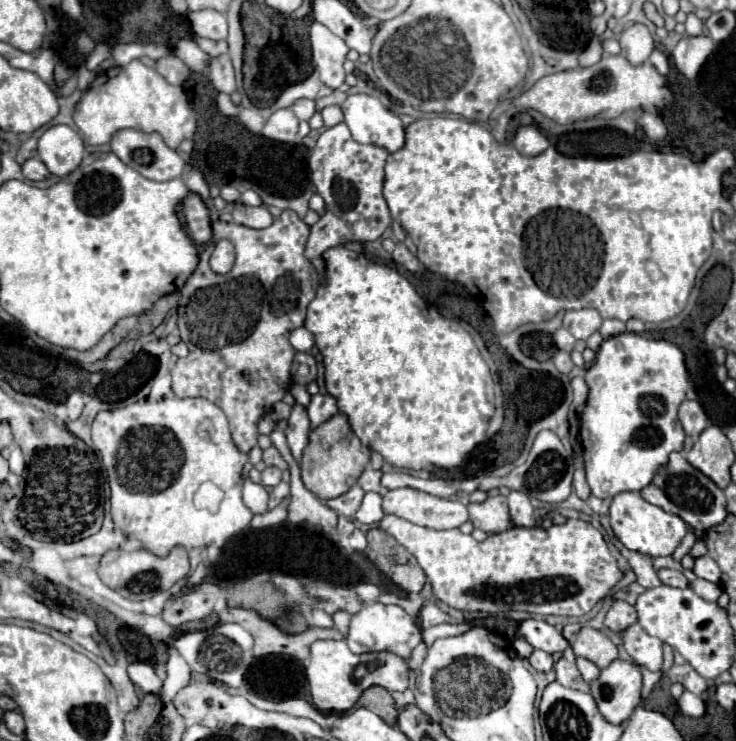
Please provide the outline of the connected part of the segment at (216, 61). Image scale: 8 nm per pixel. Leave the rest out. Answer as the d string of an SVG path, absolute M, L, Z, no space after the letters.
M230 56L212 58L208 78L218 92L226 92L226 94L236 92L236 78L234 78L234 68L230 62Z

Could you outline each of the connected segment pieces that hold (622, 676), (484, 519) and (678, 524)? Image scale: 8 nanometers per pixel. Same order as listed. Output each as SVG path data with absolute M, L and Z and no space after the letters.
M614 660L608 668L602 670L600 678L596 678L596 682L592 682L590 688L602 716L608 722L612 724L626 722L632 710L640 704L642 692L640 666L634 662Z
M488 496L484 502L468 504L470 520L476 528L492 534L492 532L504 532L510 522L508 514L508 502L506 496Z
M620 492L614 496L610 506L610 526L616 534L616 538L634 552L646 554L646 556L672 556L676 546L682 542L684 534L688 532L686 522L670 512L664 512L660 506L654 506L646 502L640 492Z

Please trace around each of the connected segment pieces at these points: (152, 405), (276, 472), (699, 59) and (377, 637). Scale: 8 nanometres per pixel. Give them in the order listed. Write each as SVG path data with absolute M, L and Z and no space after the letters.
M164 398L164 400L158 400L158 402L148 402L148 400L140 400L132 406L126 406L126 408L118 408L118 410L108 410L108 412L100 412L96 418L94 418L94 424L92 424L92 442L94 442L94 448L100 452L102 456L102 464L108 472L108 480L110 480L110 502L112 502L112 520L114 524L128 532L128 534L134 534L146 550L152 550L154 554L168 554L168 550L172 550L174 546L184 546L184 548L196 548L196 546L224 546L228 538L232 538L234 534L242 532L250 520L252 520L252 512L244 506L242 502L242 484L244 484L244 478L242 478L242 468L244 464L248 462L248 454L240 452L234 442L232 442L232 436L230 436L230 428L228 428L228 420L226 420L226 414L212 402L204 400L204 398Z
M266 468L262 472L262 484L264 486L276 486L282 480L282 470L280 468Z
M684 36L678 42L678 46L672 50L672 58L676 68L686 78L696 78L700 66L706 62L712 50L714 50L714 42L710 36Z
M370 602L360 612L356 612L352 616L346 642L348 642L348 648L354 654L392 652L400 658L410 658L412 650L422 642L422 636L420 636L420 630L414 626L412 616L406 614L400 606L392 606L392 604L386 606L386 604L380 604L380 602Z

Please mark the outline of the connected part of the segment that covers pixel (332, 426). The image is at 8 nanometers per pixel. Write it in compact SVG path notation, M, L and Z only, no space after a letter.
M336 414L328 422L320 424L316 430L310 432L310 444L306 446L302 458L302 482L320 500L338 498L356 484L368 460L370 460L370 448L366 448L352 434L346 416Z

